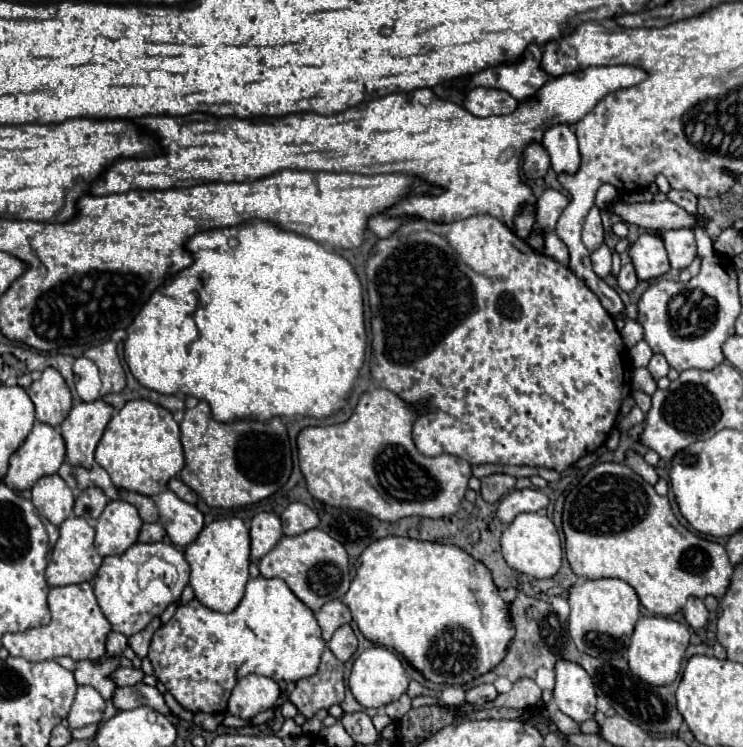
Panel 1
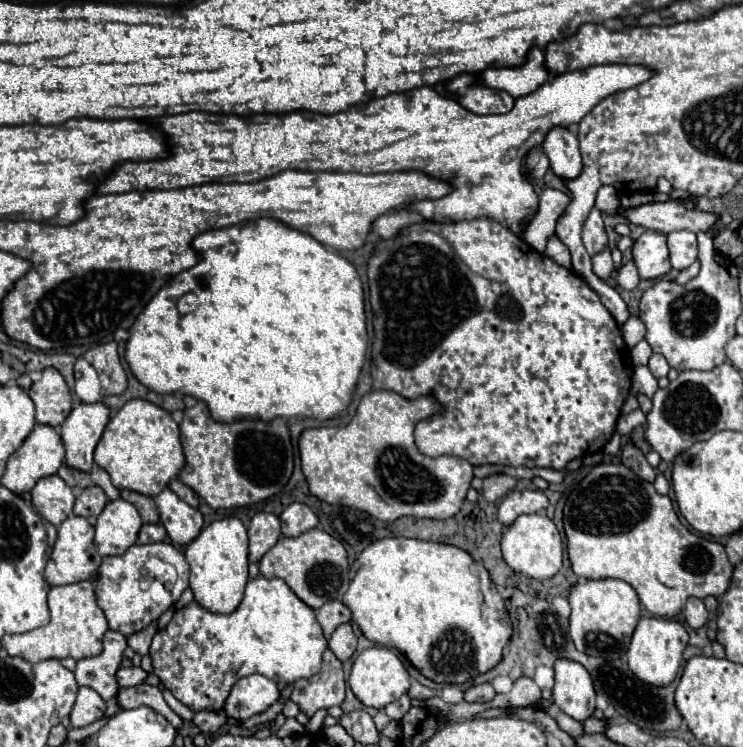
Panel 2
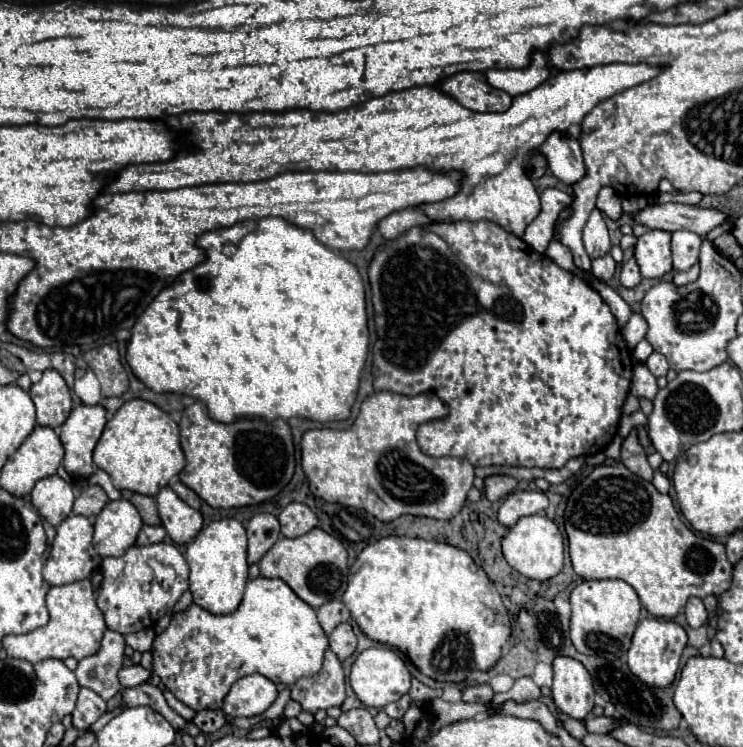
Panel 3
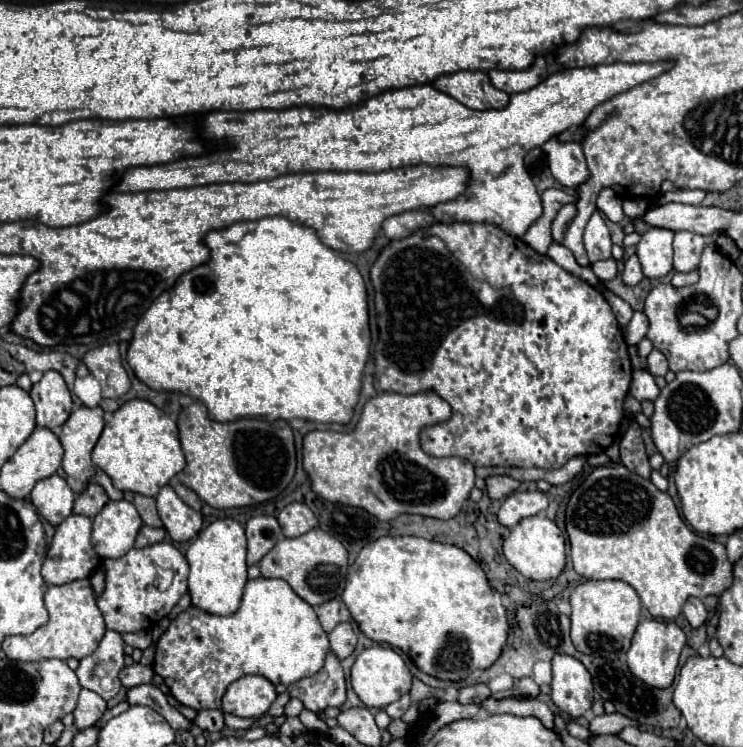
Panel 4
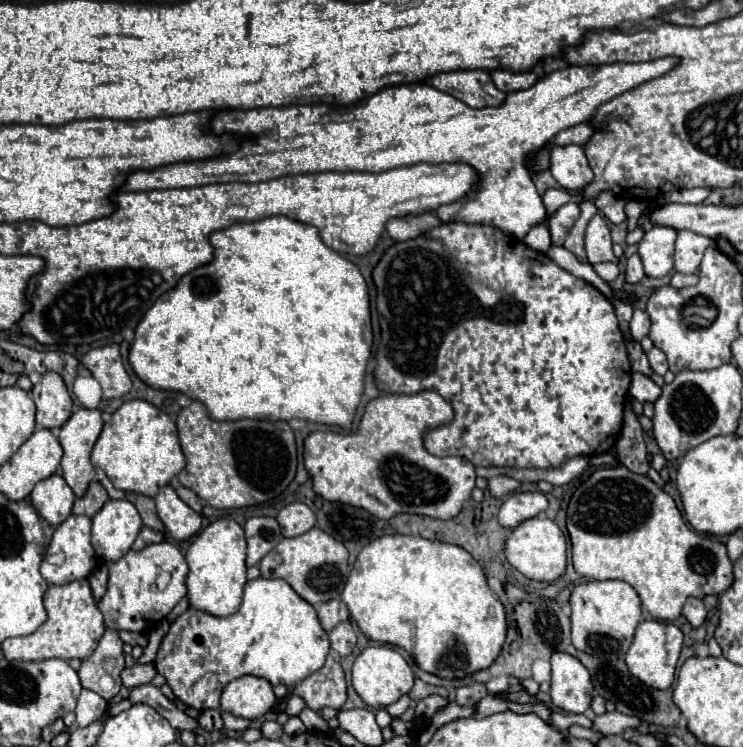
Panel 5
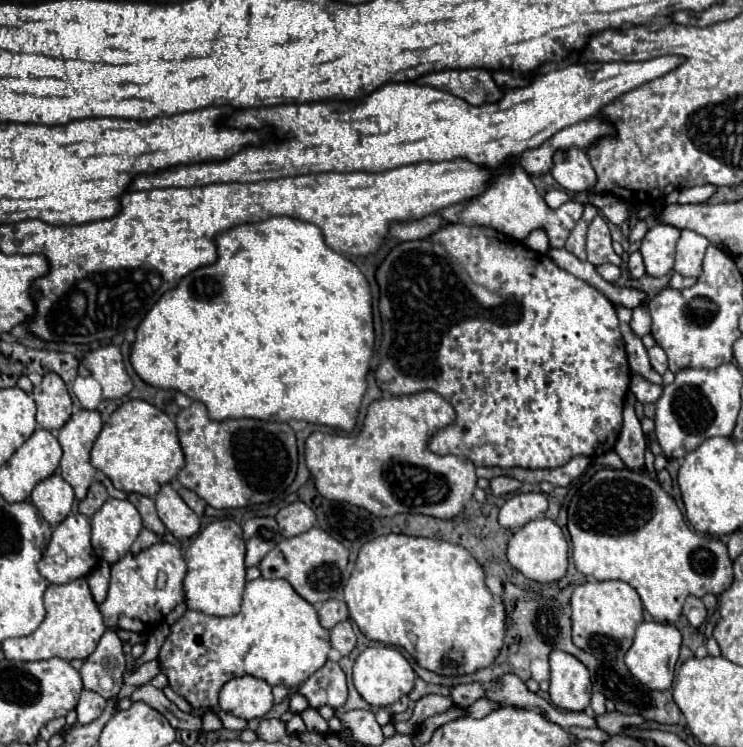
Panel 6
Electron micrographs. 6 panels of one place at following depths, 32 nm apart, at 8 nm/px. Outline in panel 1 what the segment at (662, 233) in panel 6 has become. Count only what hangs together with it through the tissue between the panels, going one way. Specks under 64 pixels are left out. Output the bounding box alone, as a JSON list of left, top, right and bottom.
[628,232,670,280]

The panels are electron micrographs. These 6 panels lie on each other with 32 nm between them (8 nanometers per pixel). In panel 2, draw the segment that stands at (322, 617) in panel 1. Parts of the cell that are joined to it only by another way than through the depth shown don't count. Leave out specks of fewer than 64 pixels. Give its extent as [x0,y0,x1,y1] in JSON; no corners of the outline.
[316,600,350,640]

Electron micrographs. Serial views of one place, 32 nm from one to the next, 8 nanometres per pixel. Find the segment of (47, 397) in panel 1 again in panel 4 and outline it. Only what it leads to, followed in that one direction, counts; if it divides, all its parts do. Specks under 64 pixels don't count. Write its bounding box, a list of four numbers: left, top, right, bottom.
[30,372,72,428]

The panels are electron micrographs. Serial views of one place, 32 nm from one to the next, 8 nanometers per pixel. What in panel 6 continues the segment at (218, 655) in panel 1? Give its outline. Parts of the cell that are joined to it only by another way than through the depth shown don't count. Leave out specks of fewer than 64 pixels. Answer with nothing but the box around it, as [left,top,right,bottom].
[158,578,330,708]

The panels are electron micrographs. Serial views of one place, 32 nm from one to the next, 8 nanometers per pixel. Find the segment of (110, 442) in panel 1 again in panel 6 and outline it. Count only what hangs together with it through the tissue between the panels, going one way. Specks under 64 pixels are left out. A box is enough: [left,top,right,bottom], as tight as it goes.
[90,400,184,498]

